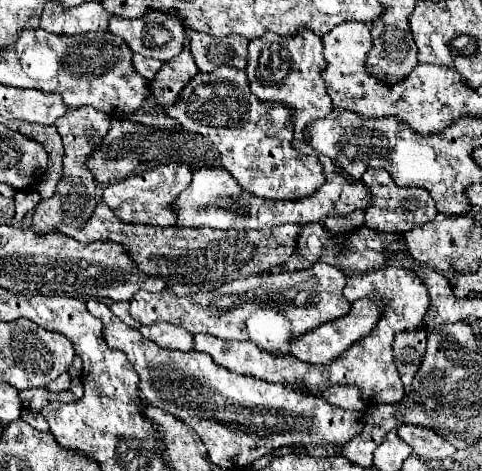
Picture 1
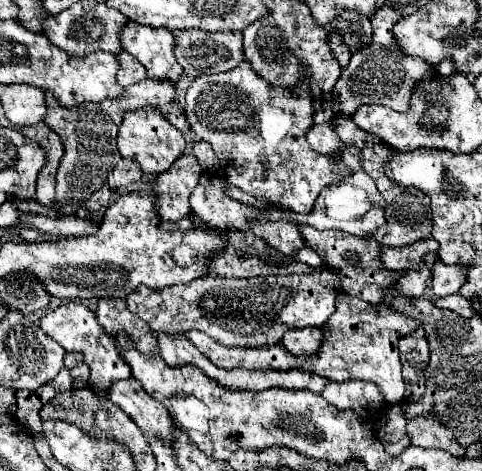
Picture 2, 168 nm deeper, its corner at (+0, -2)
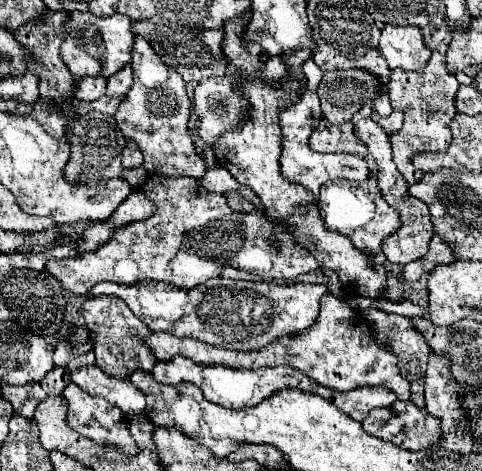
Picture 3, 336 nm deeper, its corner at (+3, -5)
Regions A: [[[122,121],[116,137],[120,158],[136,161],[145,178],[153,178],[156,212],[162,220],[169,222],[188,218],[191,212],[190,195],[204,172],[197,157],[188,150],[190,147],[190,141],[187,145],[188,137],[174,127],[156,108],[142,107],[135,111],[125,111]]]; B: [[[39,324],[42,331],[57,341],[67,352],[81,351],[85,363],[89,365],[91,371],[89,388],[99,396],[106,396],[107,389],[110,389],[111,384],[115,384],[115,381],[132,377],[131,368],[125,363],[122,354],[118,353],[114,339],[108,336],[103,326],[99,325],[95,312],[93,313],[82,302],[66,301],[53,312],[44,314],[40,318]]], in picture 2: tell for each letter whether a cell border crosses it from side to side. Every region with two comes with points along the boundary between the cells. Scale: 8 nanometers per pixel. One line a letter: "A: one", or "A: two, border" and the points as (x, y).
A: two, border (187, 150), (164, 172), (152, 177)
B: one

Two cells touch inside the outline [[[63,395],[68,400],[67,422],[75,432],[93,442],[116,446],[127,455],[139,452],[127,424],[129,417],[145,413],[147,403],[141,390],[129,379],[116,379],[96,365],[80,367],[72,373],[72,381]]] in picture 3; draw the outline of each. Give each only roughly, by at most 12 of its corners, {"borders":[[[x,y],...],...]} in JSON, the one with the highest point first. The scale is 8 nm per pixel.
{"borders":[[[96,365],[73,372],[89,396],[107,400],[126,417],[145,413],[145,396],[129,379]],[[73,381],[63,395],[67,422],[93,442],[139,452],[129,417]]]}

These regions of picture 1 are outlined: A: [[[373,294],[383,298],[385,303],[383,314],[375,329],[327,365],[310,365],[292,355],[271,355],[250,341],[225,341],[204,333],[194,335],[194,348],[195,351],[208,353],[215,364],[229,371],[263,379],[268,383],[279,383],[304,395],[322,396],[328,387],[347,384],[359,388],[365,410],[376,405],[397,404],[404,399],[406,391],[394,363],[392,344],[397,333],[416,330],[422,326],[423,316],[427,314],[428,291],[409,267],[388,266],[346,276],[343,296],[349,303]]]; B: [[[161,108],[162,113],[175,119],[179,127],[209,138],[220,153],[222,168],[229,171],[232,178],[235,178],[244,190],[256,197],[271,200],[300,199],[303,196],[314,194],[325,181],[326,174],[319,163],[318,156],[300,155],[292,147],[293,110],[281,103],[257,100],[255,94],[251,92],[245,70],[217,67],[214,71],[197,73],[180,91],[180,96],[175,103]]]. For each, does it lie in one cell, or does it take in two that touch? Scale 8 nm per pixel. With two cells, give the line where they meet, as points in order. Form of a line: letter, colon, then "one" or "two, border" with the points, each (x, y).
A: one
B: one

